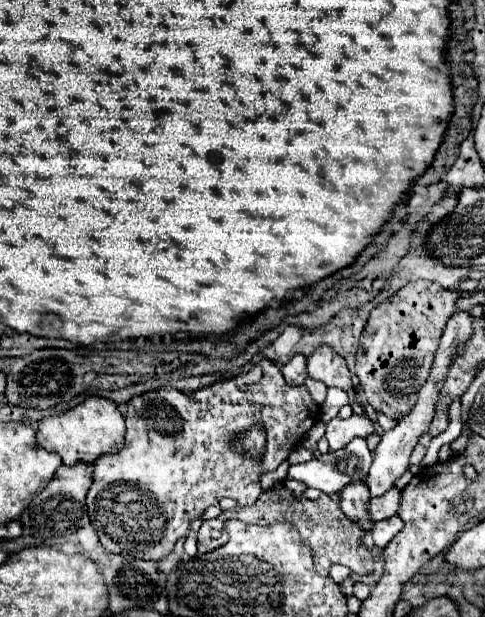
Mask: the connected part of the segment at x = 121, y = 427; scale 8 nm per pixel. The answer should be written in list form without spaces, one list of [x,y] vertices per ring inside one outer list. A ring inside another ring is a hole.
[[[91,396],[85,402],[77,404],[63,414],[45,416],[37,426],[37,442],[49,452],[57,452],[63,458],[63,464],[75,462],[93,462],[97,456],[107,452],[117,452],[123,446],[125,436],[125,420],[119,412],[119,406],[109,398]]]

